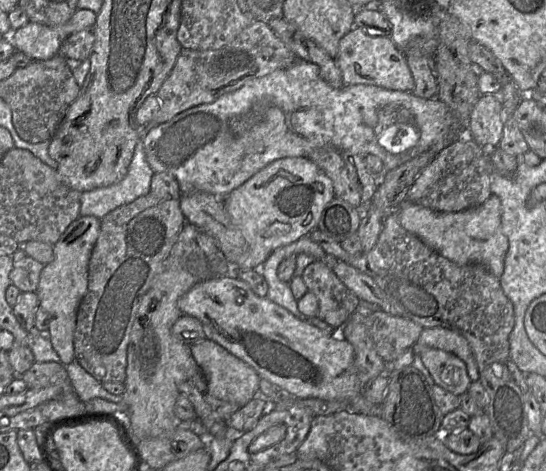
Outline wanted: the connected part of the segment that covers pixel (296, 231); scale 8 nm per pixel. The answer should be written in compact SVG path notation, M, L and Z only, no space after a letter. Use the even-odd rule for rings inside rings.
M308 157L275 160L234 189L223 202L247 243L247 251L236 264L238 270L260 268L276 249L308 235L334 197L332 180Z

